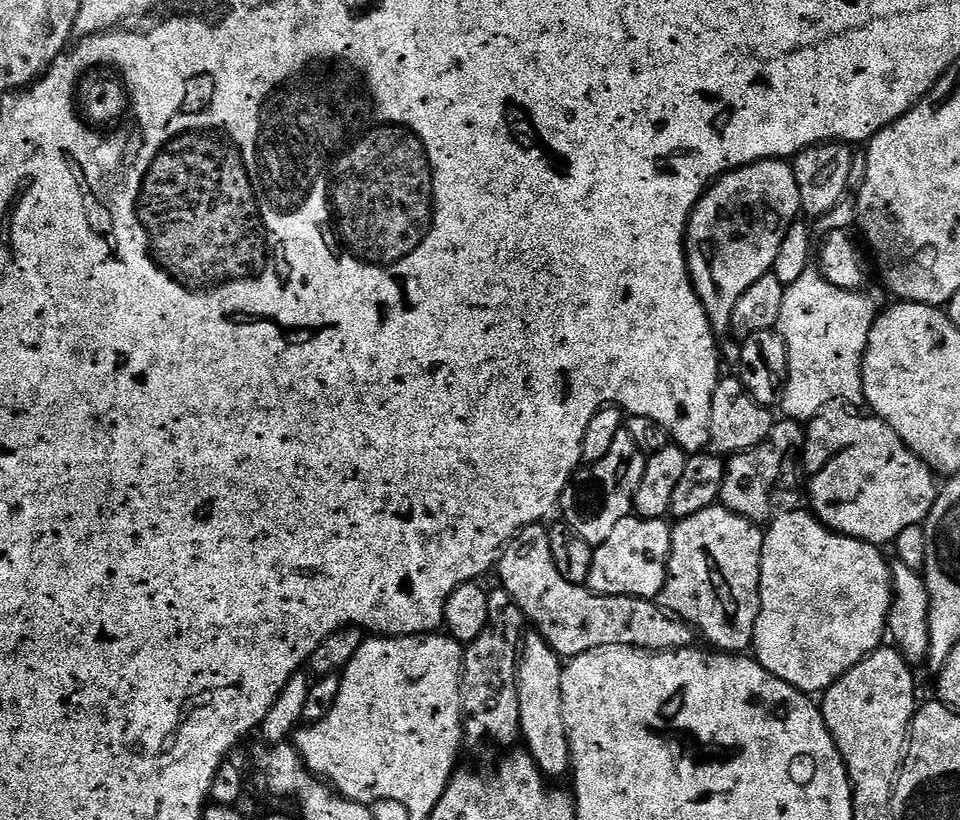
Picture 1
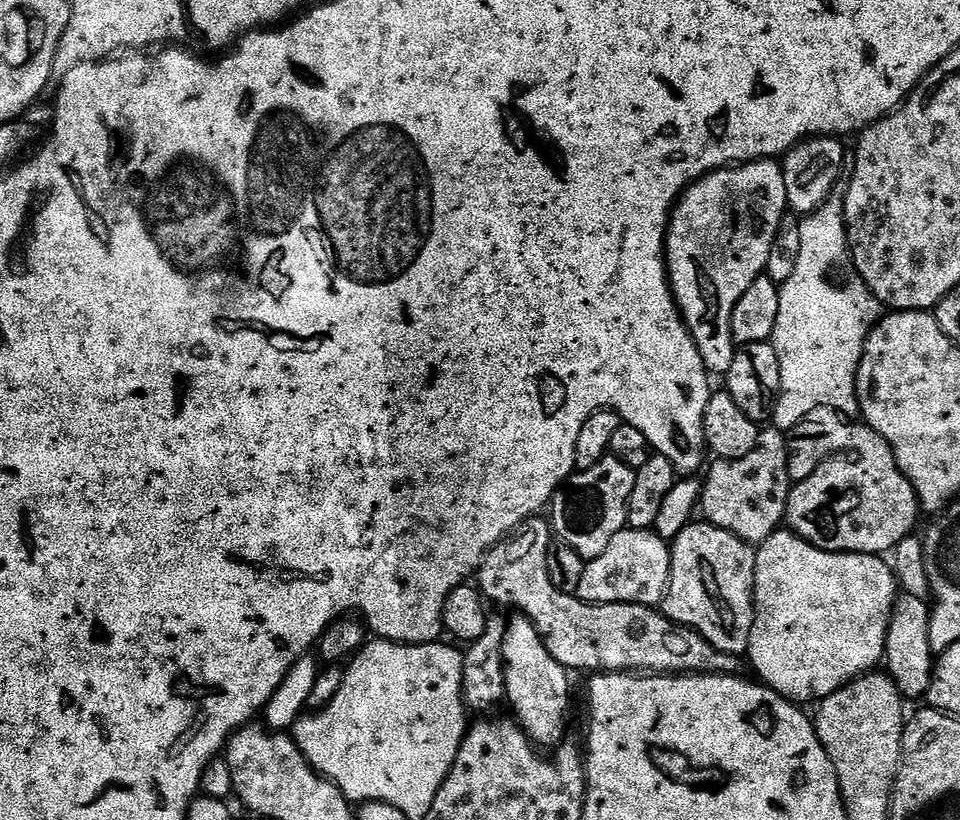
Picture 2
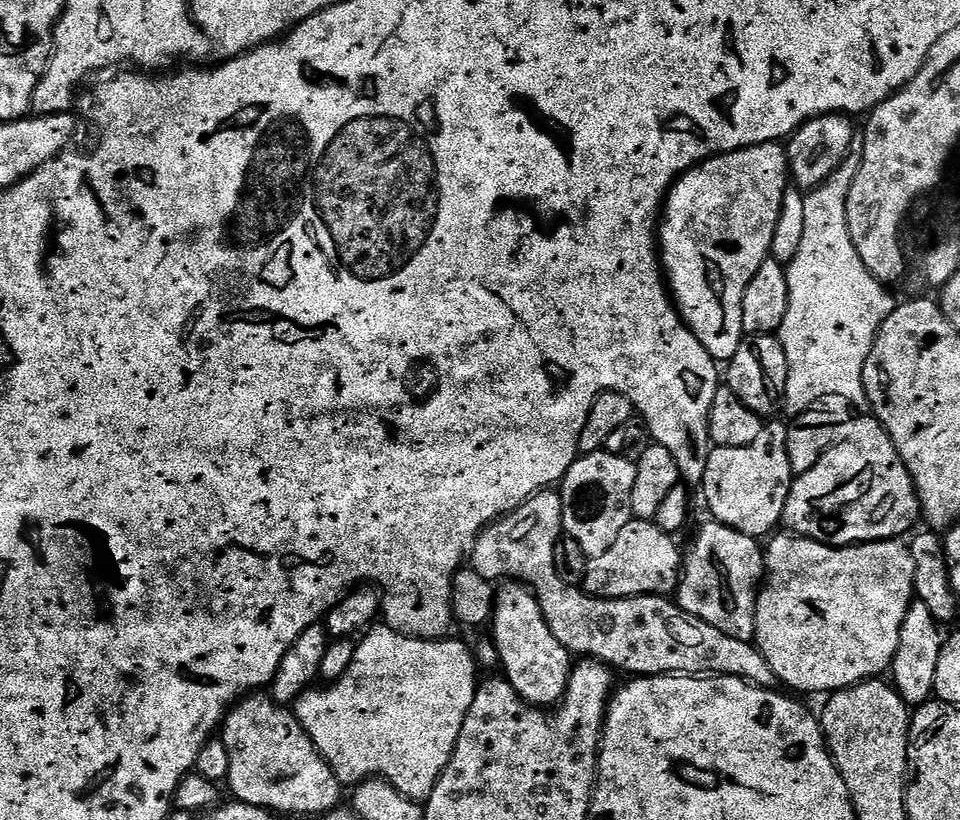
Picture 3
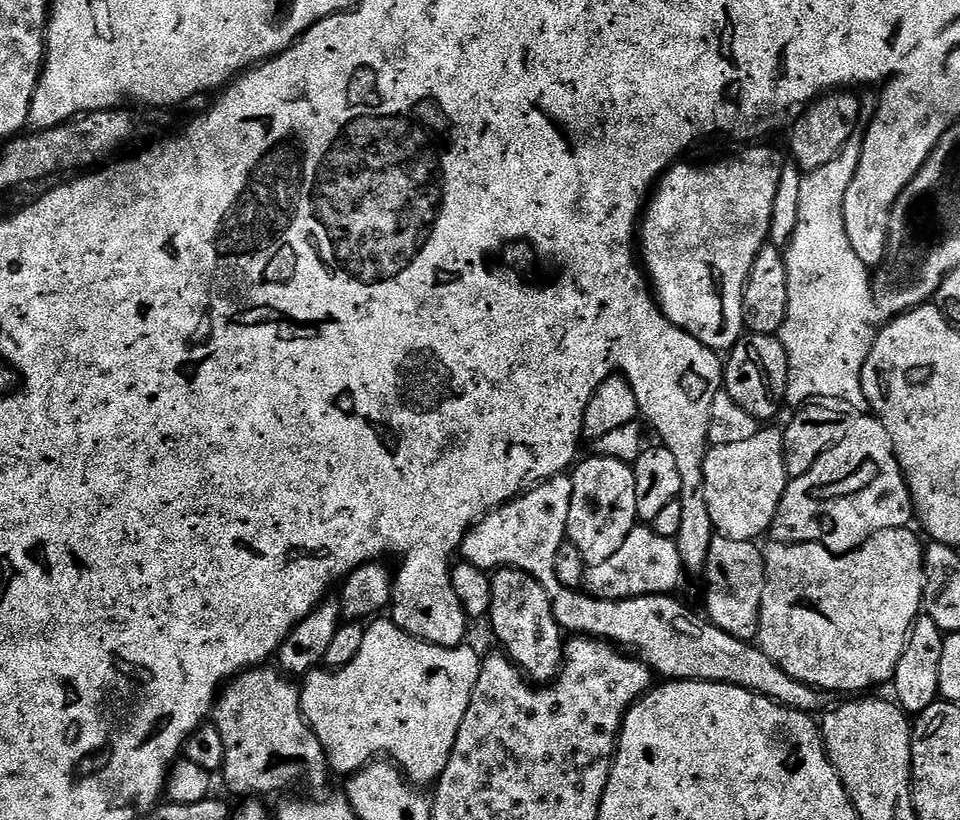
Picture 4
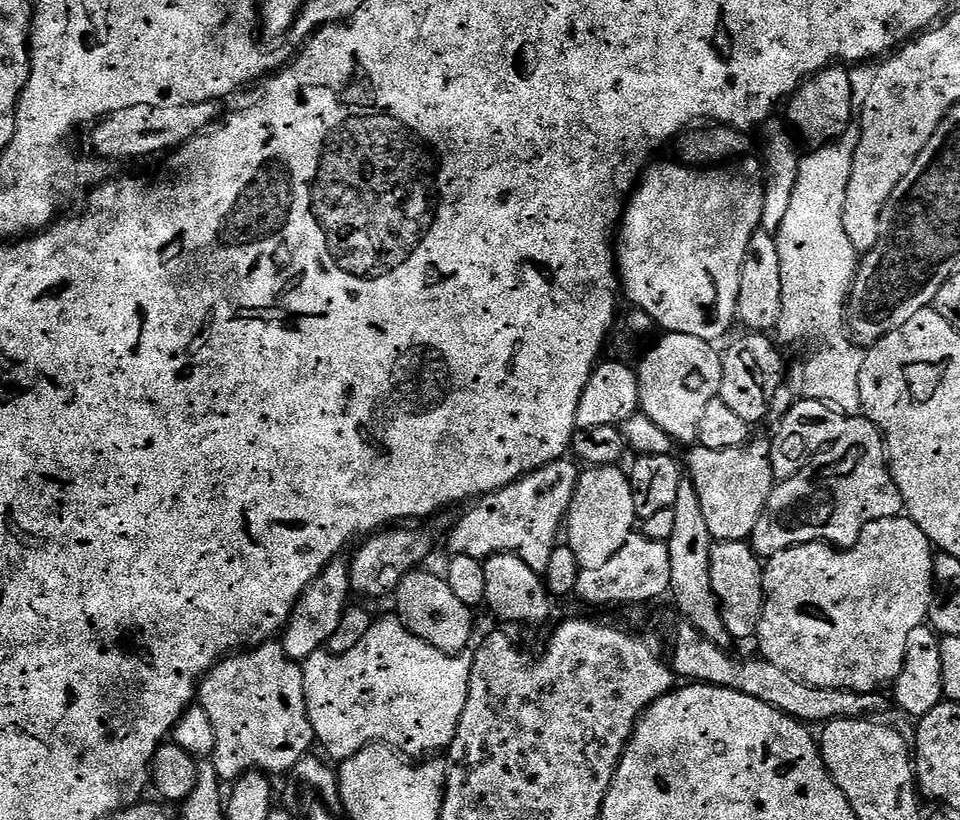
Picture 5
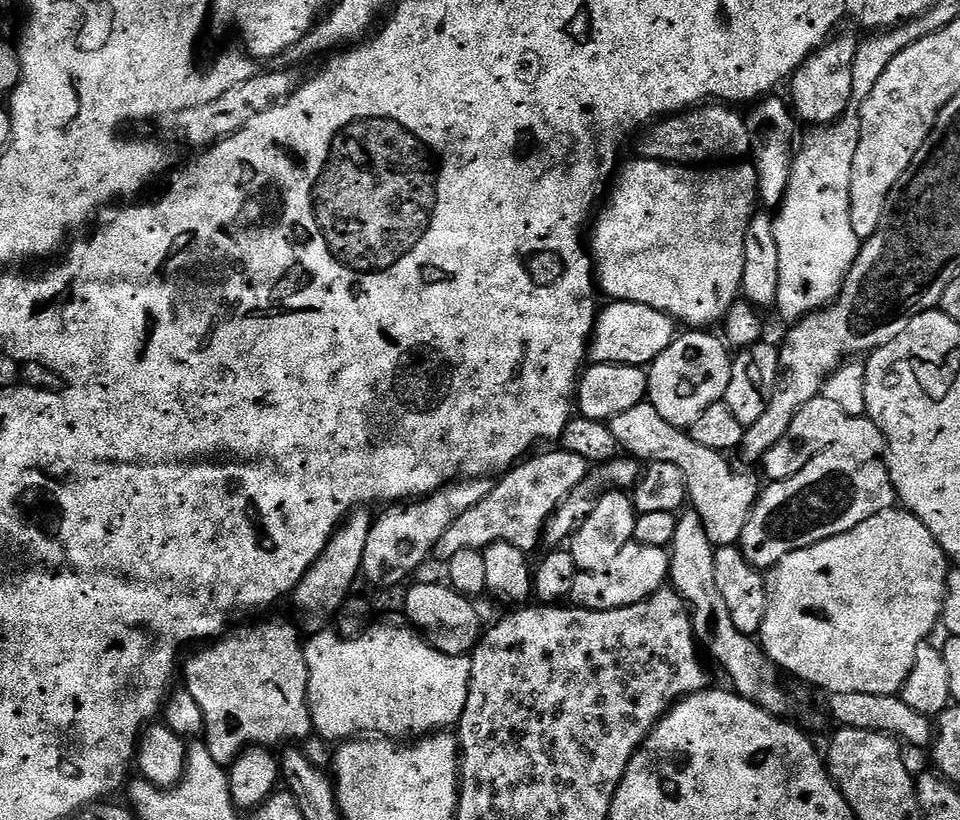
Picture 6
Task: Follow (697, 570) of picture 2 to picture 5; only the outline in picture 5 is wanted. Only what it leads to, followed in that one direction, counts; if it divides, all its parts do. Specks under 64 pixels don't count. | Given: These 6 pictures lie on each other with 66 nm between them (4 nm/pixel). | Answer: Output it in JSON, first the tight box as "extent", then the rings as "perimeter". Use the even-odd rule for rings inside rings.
{"extent":[711,540,764,636],"perimeter":[[[722,540],[713,543],[711,554],[711,578],[714,582],[716,596],[720,599],[720,609],[729,631],[738,636],[757,635],[760,626],[760,615],[764,612],[764,570],[761,557],[757,556],[751,543],[742,540]]]}

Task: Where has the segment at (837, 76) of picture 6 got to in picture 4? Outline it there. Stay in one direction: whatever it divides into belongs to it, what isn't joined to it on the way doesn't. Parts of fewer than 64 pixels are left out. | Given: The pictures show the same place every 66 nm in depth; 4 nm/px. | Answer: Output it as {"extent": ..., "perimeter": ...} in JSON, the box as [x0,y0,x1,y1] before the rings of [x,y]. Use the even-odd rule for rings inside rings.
{"extent":[788,90,860,173],"perimeter":[[[833,90],[813,100],[799,116],[795,117],[794,123],[791,125],[791,128],[793,127],[792,133],[788,136],[788,148],[792,151],[793,157],[791,156],[791,159],[805,173],[826,166],[826,162],[830,162],[836,156],[839,156],[846,146],[846,142],[850,142],[850,138],[857,135],[858,129],[856,127],[860,124],[860,100],[856,96],[851,96],[852,94],[848,90]]]}

